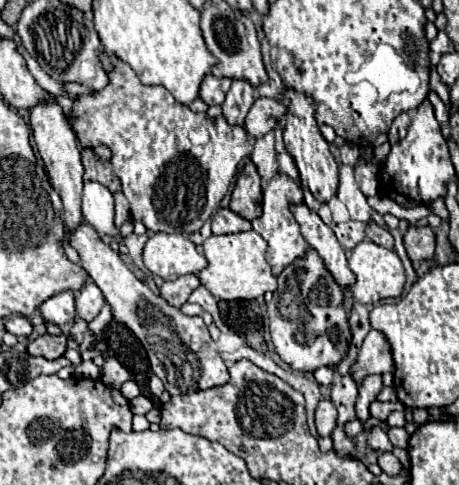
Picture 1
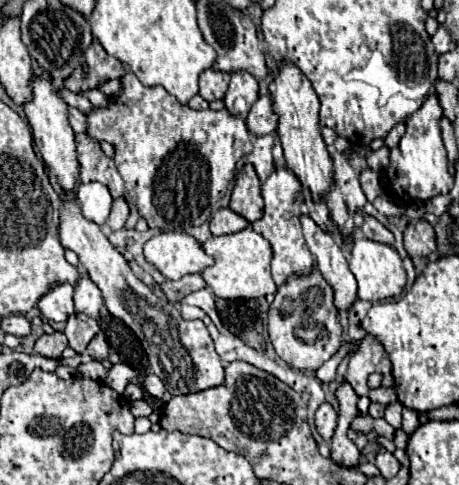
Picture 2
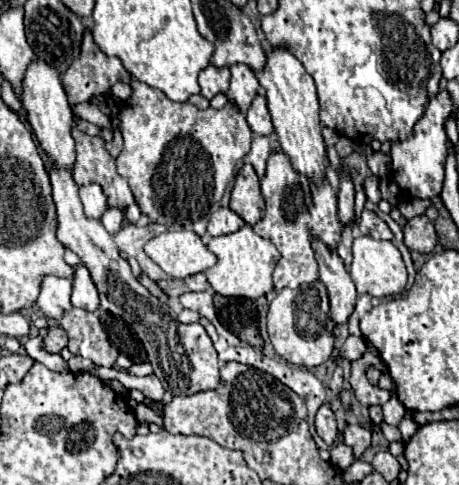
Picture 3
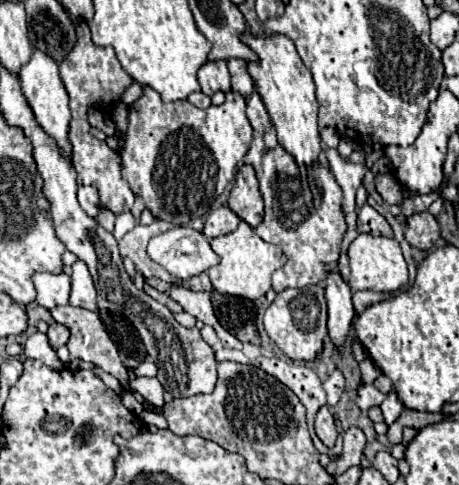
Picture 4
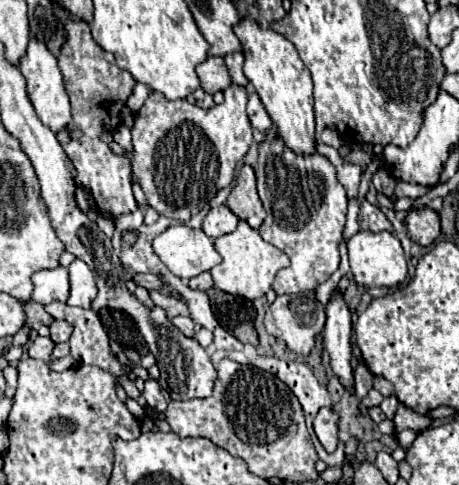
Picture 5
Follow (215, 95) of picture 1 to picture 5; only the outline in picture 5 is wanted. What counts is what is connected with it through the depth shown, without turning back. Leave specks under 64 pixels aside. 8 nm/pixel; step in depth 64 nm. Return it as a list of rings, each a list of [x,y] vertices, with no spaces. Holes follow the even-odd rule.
[[[210,56],[210,58],[206,58],[206,62],[202,62],[196,68],[196,72],[200,78],[202,90],[208,94],[214,94],[218,90],[226,90],[230,86],[230,74],[224,64],[224,58]]]

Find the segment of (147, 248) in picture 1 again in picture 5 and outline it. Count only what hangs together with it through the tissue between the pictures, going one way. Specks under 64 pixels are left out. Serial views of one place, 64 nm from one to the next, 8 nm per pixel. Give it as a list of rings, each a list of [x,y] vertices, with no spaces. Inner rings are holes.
[[[186,224],[170,226],[166,232],[156,236],[152,250],[166,268],[182,280],[190,280],[192,276],[214,268],[222,260],[222,256],[214,250],[212,238],[208,238],[202,230],[188,228]]]

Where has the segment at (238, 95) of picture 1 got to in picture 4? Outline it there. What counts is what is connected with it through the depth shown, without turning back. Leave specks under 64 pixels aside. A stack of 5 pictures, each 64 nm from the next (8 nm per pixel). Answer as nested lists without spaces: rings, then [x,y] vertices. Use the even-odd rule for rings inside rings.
[[[230,60],[228,62],[230,74],[232,74],[232,90],[238,92],[242,98],[250,98],[254,92],[254,80],[248,74],[244,60]]]

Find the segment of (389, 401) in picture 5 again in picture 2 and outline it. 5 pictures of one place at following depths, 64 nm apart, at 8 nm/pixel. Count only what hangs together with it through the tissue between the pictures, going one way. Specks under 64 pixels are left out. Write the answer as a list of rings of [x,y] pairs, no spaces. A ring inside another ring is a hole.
[[[394,402],[386,408],[386,422],[394,428],[400,428],[402,426],[402,404],[400,402]]]

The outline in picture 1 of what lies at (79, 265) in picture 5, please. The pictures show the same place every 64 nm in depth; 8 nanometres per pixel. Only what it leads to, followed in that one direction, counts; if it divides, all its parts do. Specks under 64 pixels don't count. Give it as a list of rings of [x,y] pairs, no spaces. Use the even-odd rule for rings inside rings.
[[[88,280],[84,284],[84,288],[80,290],[80,294],[76,296],[76,312],[78,312],[78,316],[82,320],[90,322],[100,314],[102,306],[104,306],[104,296],[102,296],[100,288],[92,280]]]

